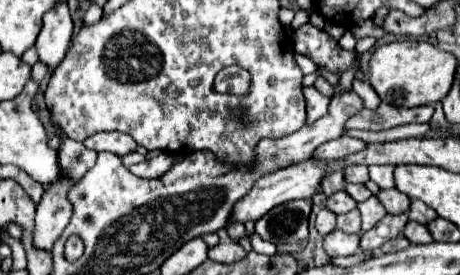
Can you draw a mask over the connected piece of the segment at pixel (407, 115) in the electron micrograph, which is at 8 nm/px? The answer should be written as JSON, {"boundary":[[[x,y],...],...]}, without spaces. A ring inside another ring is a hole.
{"boundary":[[[380,103],[380,107],[374,111],[362,109],[362,113],[356,113],[352,119],[347,120],[345,127],[348,130],[382,131],[398,125],[408,125],[408,123],[428,123],[432,113],[434,113],[432,105],[404,109],[404,107]]]}

